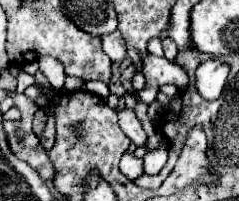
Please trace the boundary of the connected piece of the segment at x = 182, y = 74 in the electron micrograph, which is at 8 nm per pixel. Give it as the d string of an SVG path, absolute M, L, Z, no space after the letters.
M145 56L143 58L143 74L146 79L145 87L147 88L136 91L133 96L139 98L145 104L155 100L160 86L164 84L170 83L177 88L183 88L188 84L188 75L184 69L176 64L174 65L165 57Z

